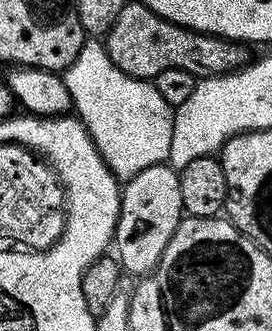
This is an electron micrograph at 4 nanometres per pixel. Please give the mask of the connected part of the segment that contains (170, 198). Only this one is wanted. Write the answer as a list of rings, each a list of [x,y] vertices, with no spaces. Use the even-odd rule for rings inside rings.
[[[168,164],[142,168],[142,172],[123,183],[114,250],[125,275],[144,276],[155,267],[182,221],[183,208],[180,175]]]

